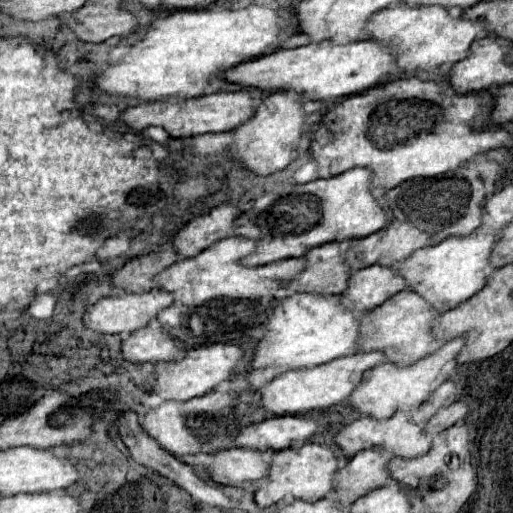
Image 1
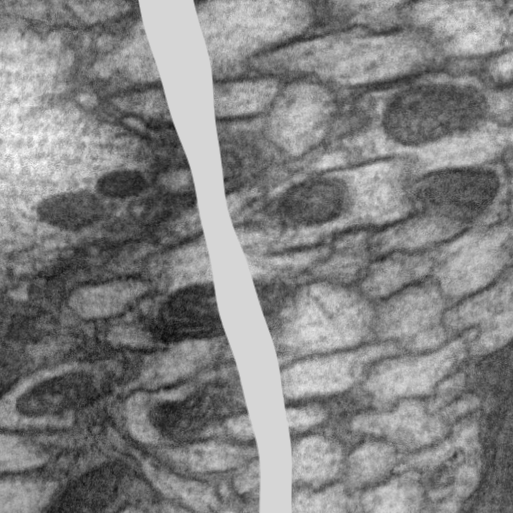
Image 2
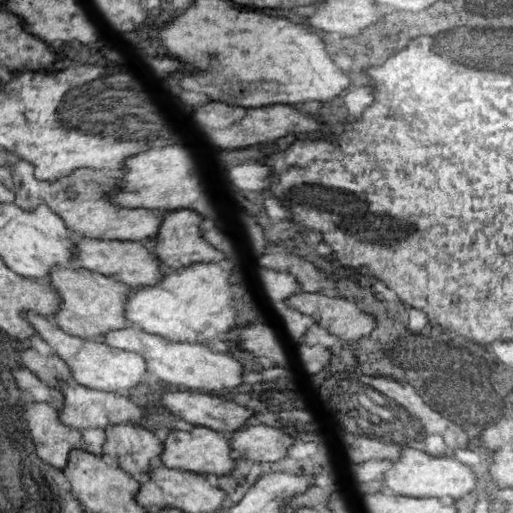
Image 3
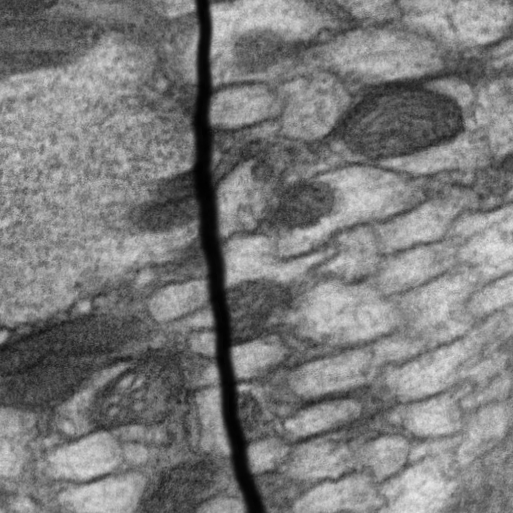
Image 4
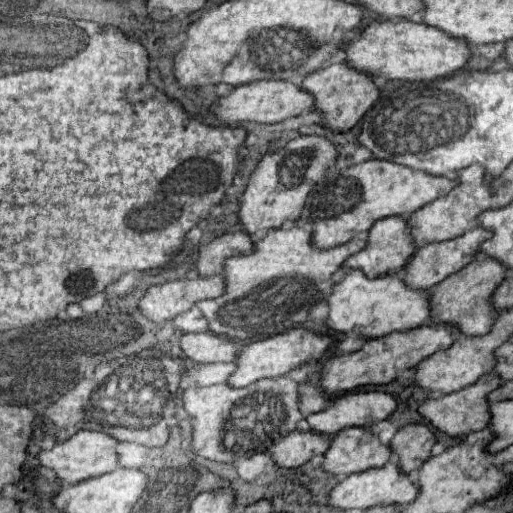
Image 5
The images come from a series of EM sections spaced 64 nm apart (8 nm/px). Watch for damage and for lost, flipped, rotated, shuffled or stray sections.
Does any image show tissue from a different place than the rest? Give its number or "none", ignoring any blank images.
none

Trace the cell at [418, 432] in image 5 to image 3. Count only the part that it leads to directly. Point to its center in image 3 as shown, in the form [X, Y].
[134, 448]

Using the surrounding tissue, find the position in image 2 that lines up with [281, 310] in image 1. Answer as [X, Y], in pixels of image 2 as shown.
[291, 299]

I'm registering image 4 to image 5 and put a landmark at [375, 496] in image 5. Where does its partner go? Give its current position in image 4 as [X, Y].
[351, 500]

